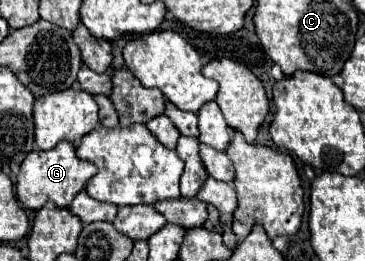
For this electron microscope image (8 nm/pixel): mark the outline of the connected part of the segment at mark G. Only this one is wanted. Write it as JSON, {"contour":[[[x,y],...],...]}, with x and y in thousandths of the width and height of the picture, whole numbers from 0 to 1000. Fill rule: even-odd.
{"contour":[[[164,548],[164,563],[148,563],[142,579],[88,579],[71,594],[44,686],[44,747],[60,793],[88,808],[104,808],[132,770],[153,778],[159,793],[186,793],[203,747],[214,747],[219,724],[236,724],[241,686],[252,686],[258,670],[263,632],[225,617],[208,594],[208,563],[197,548]]]}

